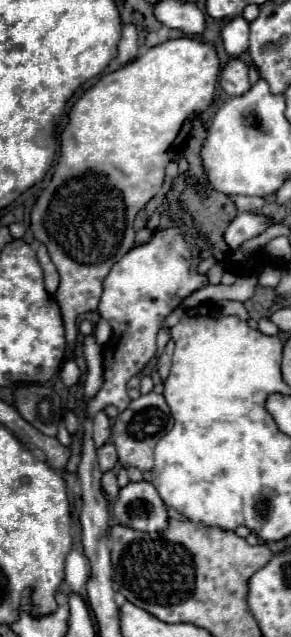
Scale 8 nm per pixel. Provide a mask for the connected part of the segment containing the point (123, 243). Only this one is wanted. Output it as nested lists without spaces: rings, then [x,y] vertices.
[[[182,37],[150,47],[132,63],[104,75],[72,105],[68,123],[60,135],[60,157],[54,175],[30,211],[32,235],[46,245],[48,255],[60,273],[60,287],[54,293],[54,299],[62,309],[62,317],[68,325],[66,331],[70,331],[70,321],[74,321],[76,315],[96,311],[104,277],[110,267],[134,247],[134,217],[160,191],[164,167],[170,161],[168,149],[184,121],[210,105],[218,71],[220,61],[212,45]]]

